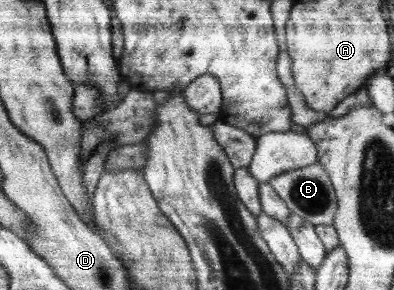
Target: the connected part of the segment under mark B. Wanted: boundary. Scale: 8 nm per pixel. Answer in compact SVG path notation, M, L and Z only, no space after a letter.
M319 163L277 174L268 183L293 214L313 225L333 225L333 218L337 212L337 197L327 171L323 170Z

